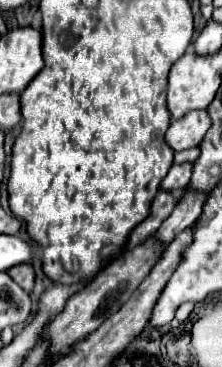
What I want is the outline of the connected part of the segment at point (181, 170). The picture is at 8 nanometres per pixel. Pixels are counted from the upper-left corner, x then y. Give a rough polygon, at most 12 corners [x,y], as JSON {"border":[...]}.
{"border":[[175,164],[161,182],[173,192],[189,184],[191,164]]}

